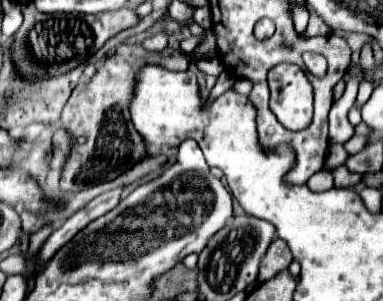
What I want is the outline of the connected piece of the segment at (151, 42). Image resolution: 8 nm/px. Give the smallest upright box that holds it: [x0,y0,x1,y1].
[143,31,167,51]

